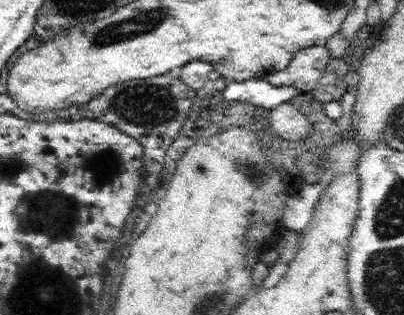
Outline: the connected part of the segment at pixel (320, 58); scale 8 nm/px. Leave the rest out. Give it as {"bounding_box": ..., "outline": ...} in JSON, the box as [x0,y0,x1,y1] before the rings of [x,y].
{"bounding_box":[265,46,331,92],"outline":[[[312,46],[295,53],[286,69],[265,74],[265,78],[276,87],[291,85],[302,92],[310,92],[324,75],[331,55],[324,46]]]}

